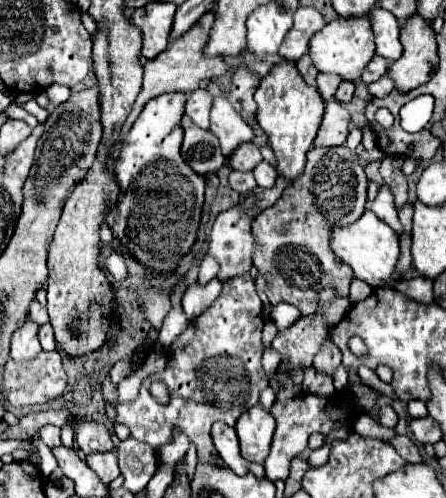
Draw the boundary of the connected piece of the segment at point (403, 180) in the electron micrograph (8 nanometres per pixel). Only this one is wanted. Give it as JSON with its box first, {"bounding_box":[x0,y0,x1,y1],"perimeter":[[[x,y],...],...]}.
{"bounding_box":[381,155,407,209],"perimeter":[[[385,155],[385,157],[383,157],[383,163],[381,163],[383,181],[393,189],[397,209],[399,209],[403,203],[407,203],[407,177],[405,177],[403,171],[401,171],[403,161],[405,161],[403,155],[401,155],[401,157]]]}

